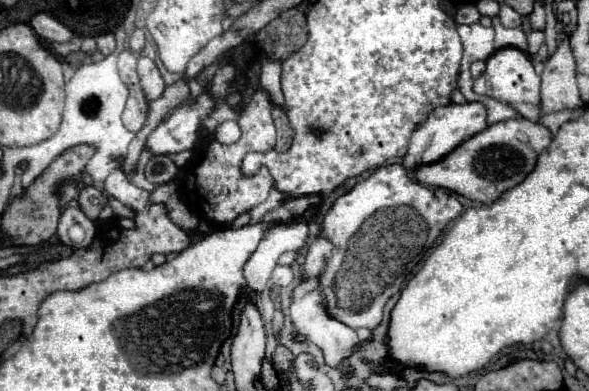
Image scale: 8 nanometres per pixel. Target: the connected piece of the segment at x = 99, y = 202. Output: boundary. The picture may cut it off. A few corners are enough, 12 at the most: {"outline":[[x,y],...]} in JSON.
{"outline":[[83,187],[79,207],[89,219],[97,219],[107,205],[95,187]]}

